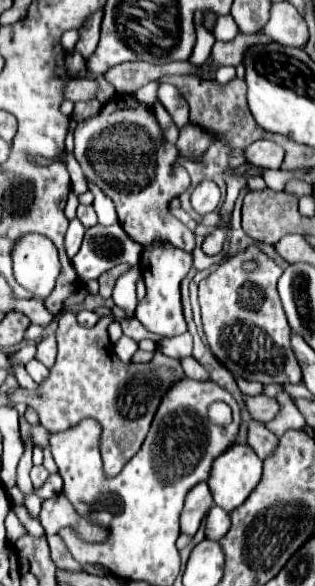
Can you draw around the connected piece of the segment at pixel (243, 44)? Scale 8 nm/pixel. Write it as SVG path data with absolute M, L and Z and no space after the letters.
M259 32L259 34L237 34L231 42L217 40L207 66L211 70L217 70L219 66L241 64L243 54L247 52L247 46L257 46L257 44L267 44L267 42L273 42L273 40L267 38L267 34L263 34L263 32Z

